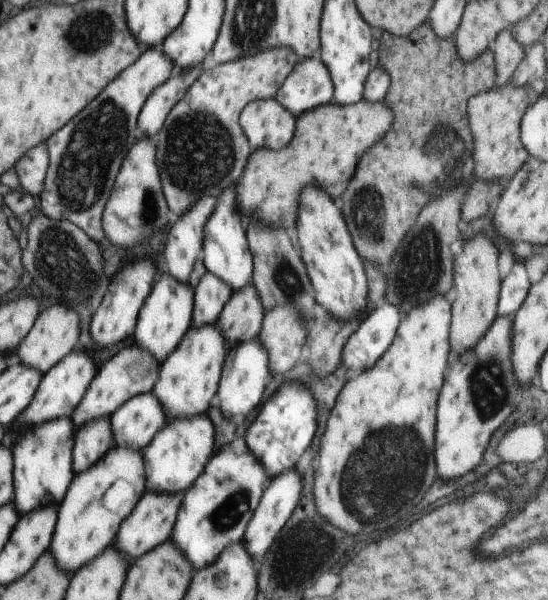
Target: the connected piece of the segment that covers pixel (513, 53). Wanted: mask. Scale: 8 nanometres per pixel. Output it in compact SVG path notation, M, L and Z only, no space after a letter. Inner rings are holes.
M503 29L495 36L494 41L491 43L491 49L496 69L495 86L499 87L499 85L505 85L507 81L510 81L513 70L521 61L526 49L523 49L511 37L511 31L507 29Z

